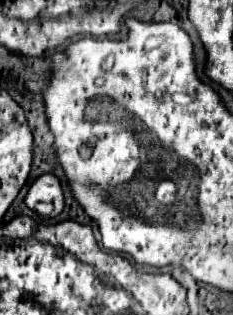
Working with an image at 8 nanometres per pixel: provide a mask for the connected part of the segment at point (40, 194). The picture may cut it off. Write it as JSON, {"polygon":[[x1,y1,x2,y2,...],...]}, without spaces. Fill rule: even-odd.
{"polygon":[[41,175,37,177,31,185,29,191,25,195,25,205,35,211,37,203,53,203,53,211,49,213,49,217,55,217,61,213,63,209,63,191,59,185,59,179,55,175]]}

